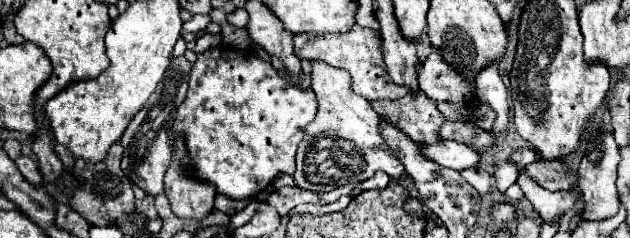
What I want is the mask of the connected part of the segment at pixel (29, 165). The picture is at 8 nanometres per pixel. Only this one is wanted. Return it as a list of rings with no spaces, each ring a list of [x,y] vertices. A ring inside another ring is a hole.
[[[25,155],[19,157],[19,159],[17,159],[17,169],[21,171],[21,175],[23,175],[29,183],[41,187],[41,173],[39,173],[38,166],[33,159],[29,159],[29,157],[25,157]]]

